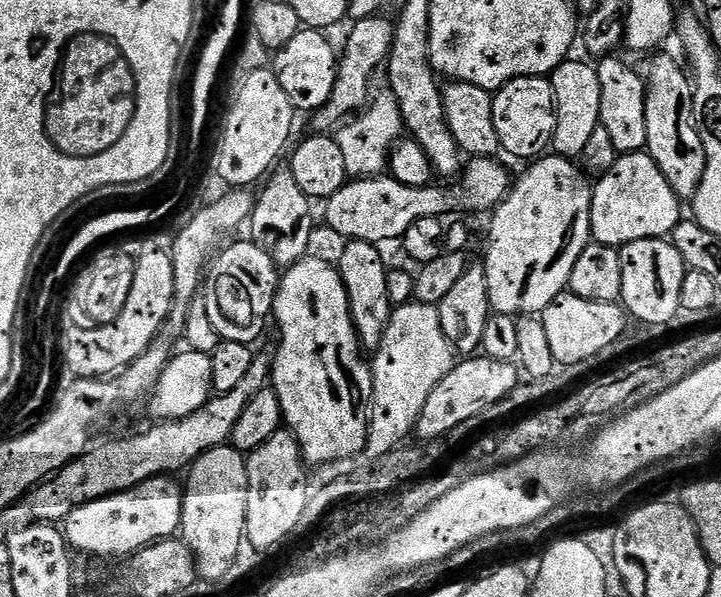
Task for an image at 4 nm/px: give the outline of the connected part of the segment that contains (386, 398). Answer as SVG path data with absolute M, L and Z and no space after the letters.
M409 302L393 307L392 317L386 326L386 334L382 334L380 347L375 349L370 360L372 369L372 411L368 417L368 446L366 456L374 462L405 443L404 440L416 431L416 423L422 414L422 406L426 406L426 398L434 394L434 386L450 374L450 370L458 362L458 353L452 347L450 338L446 338L446 330L442 330L442 318L439 307L435 304Z

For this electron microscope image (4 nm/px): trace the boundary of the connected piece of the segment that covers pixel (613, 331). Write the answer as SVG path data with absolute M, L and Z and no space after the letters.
M571 294L554 298L554 302L550 302L550 306L542 313L542 319L550 341L550 351L560 366L587 365L594 354L608 352L613 342L630 327L630 317L619 303L590 302Z

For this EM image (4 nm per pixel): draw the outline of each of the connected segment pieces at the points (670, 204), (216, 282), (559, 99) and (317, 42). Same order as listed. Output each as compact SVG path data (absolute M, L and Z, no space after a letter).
M647 151L630 152L615 157L608 173L595 181L592 189L592 240L614 249L630 242L671 237L682 219L682 201L666 182L662 170Z
M244 238L226 248L215 257L206 280L206 312L221 340L252 346L273 319L281 273L270 254L251 239Z
M569 58L550 73L552 89L556 98L556 129L552 139L551 151L558 156L580 158L592 144L600 128L602 110L602 86L598 86L598 74L590 63Z
M305 27L286 46L282 46L274 56L274 71L286 98L290 98L293 108L300 114L311 114L328 103L334 90L338 67L338 48L327 40L323 31Z

